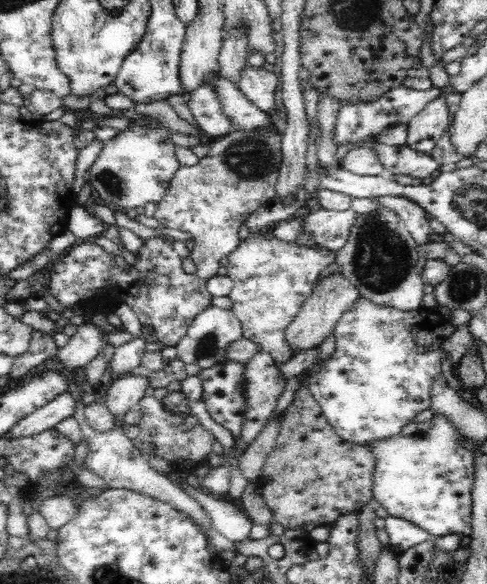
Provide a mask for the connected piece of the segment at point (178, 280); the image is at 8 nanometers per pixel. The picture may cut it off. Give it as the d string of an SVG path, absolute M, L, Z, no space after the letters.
M159 237L143 239L143 248L135 256L135 263L132 266L128 264L123 269L117 266L113 254L105 251L94 240L80 241L72 246L67 254L61 256L47 268L46 295L60 310L66 310L72 304L78 304L82 309L93 308L93 314L103 313L105 316L113 313L118 304L126 302L139 318L143 329L147 325L153 326L154 335L157 336L159 342L165 346L176 346L180 338L185 336L195 315L212 305L213 296L206 289L205 281L197 277L196 274L186 274L183 271L181 256L171 247L170 243L166 243L163 239L159 239Z

